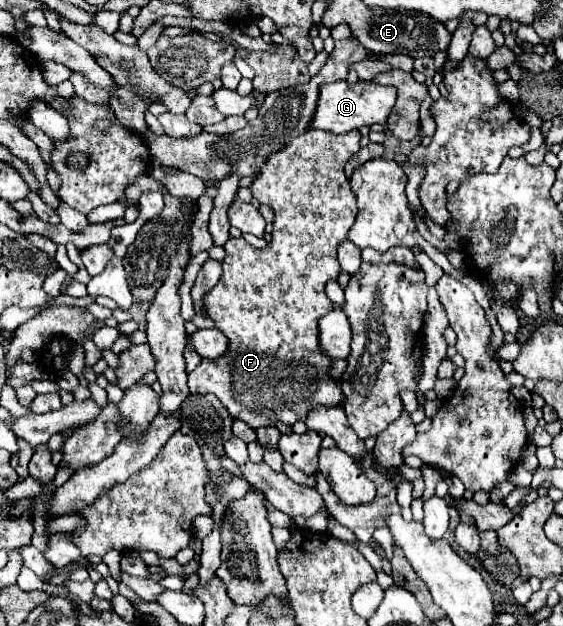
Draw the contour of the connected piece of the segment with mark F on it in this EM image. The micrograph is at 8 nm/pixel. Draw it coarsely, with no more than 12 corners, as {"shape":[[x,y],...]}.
{"shape":[[310,129],[250,185],[188,375],[252,429],[306,421],[360,461],[318,319],[358,207],[360,131]]}

